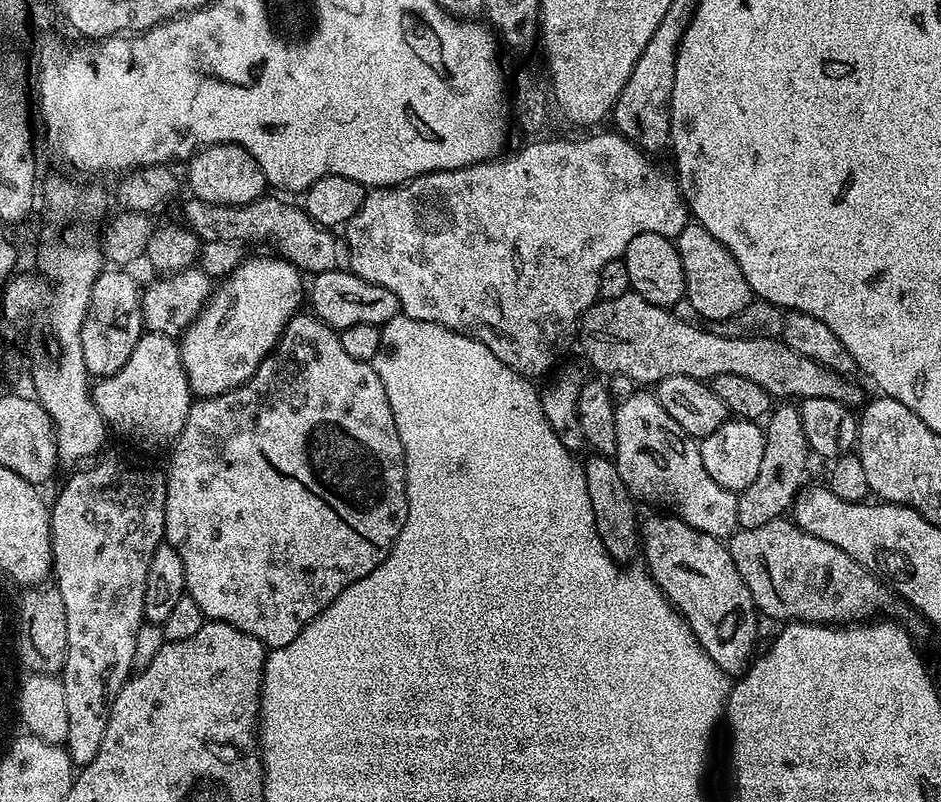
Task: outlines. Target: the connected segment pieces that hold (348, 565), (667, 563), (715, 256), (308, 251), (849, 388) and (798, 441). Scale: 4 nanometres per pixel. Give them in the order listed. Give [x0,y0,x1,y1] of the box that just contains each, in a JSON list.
[[164,314,408,650],[638,515,758,677],[674,222,754,321],[183,194,342,274],[578,290,866,406],[737,402,810,528]]

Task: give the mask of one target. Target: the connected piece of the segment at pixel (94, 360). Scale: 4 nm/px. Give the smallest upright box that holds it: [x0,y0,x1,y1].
[82,270,145,378]

